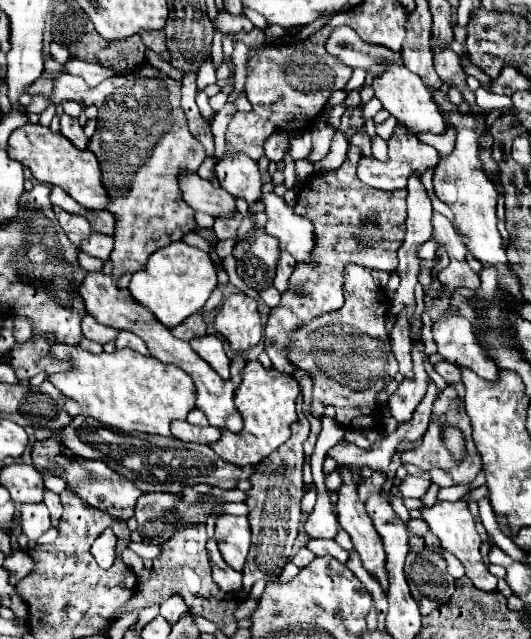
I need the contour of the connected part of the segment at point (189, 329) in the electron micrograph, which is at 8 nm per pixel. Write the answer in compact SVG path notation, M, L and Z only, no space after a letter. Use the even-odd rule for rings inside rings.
M199 314L189 316L189 320L185 320L185 324L181 324L181 328L171 328L171 332L179 340L191 340L195 336L205 334L205 322L203 322L203 318Z

